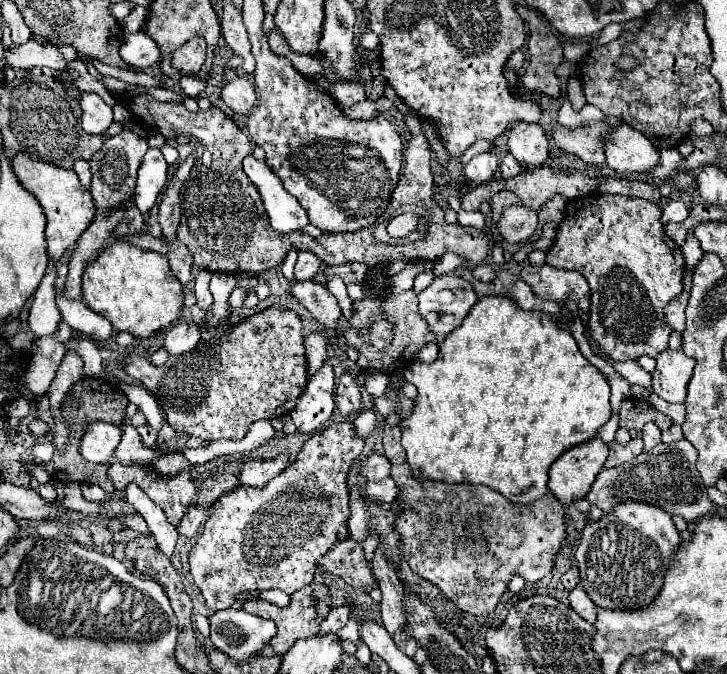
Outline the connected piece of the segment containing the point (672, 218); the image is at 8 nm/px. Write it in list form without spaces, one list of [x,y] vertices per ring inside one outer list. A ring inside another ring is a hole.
[[[672,200],[662,208],[662,216],[660,222],[668,224],[668,222],[684,222],[688,218],[688,206],[682,200]]]

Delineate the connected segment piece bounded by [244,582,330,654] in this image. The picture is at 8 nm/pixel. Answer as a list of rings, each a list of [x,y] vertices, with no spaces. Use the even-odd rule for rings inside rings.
[[[314,582],[314,584],[308,584],[308,586],[304,586],[302,590],[294,592],[294,594],[292,594],[292,602],[290,602],[290,606],[286,606],[286,608],[272,606],[270,602],[246,602],[244,610],[250,612],[250,614],[254,614],[254,616],[268,618],[268,620],[274,620],[274,622],[276,622],[278,634],[272,638],[270,646],[274,648],[274,652],[286,654],[286,652],[296,644],[296,640],[300,640],[300,638],[310,638],[314,632],[320,630],[320,622],[322,622],[322,620],[328,616],[328,612],[330,612],[330,592],[328,592],[328,586],[326,586],[326,584]]]

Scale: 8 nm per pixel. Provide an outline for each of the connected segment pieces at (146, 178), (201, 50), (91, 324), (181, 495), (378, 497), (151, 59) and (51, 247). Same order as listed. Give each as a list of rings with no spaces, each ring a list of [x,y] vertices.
[[[148,150],[138,168],[138,182],[134,192],[134,204],[138,210],[150,210],[166,184],[168,164],[160,150]]]
[[[192,38],[188,40],[188,44],[184,44],[184,48],[178,48],[172,54],[172,68],[184,72],[184,74],[198,74],[202,64],[206,58],[206,44],[200,38]]]
[[[62,293],[56,294],[56,306],[66,320],[66,324],[78,332],[84,332],[92,340],[108,340],[112,336],[112,324],[104,316],[86,308],[80,300],[68,300]]]
[[[112,464],[110,466],[110,480],[114,482],[114,486],[116,488],[126,488],[128,484],[136,484],[136,486],[140,486],[146,494],[148,494],[148,498],[166,514],[166,518],[168,518],[168,522],[170,524],[178,524],[180,520],[182,520],[182,516],[184,516],[184,512],[188,510],[188,506],[192,504],[192,498],[194,498],[194,480],[192,480],[192,472],[190,472],[190,468],[186,468],[186,470],[182,470],[182,472],[178,472],[178,474],[174,474],[174,476],[160,476],[152,466],[138,466],[138,464],[128,464],[128,466],[122,466],[122,464]]]
[[[390,478],[380,480],[380,482],[366,482],[364,492],[366,492],[366,498],[372,500],[372,502],[390,504],[390,502],[396,500],[396,484]]]
[[[140,30],[136,34],[124,36],[120,46],[120,58],[130,66],[146,70],[158,62],[160,50],[156,48],[156,42],[148,40],[148,36],[144,36],[144,32]]]
[[[16,154],[16,158],[12,160],[14,172],[20,178],[20,182],[24,184],[24,188],[28,188],[28,192],[32,192],[46,214],[46,242],[48,242],[48,256],[52,260],[60,260],[66,250],[74,248],[78,238],[82,236],[82,232],[88,228],[88,224],[94,220],[96,216],[96,206],[94,206],[94,198],[92,194],[80,184],[80,178],[74,170],[66,170],[66,168],[58,168],[40,160],[32,160],[26,154]]]

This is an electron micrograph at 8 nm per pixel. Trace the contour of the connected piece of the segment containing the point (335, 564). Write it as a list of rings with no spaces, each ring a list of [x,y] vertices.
[[[352,538],[336,542],[318,562],[316,568],[322,574],[338,576],[342,578],[348,586],[370,592],[376,586],[376,580],[372,576],[372,570],[366,564],[364,552],[360,544]]]

